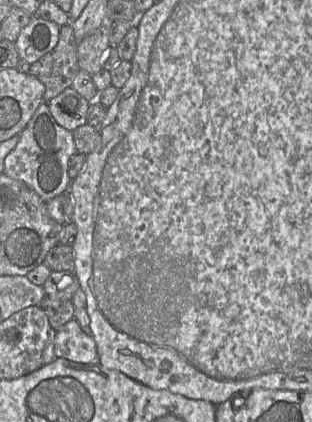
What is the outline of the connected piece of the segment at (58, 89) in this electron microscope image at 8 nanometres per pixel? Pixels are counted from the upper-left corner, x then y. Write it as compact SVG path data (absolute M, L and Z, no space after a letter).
M71 24L61 26L56 46L30 65L28 73L39 79L45 86L46 103L71 87L80 71L77 44Z

